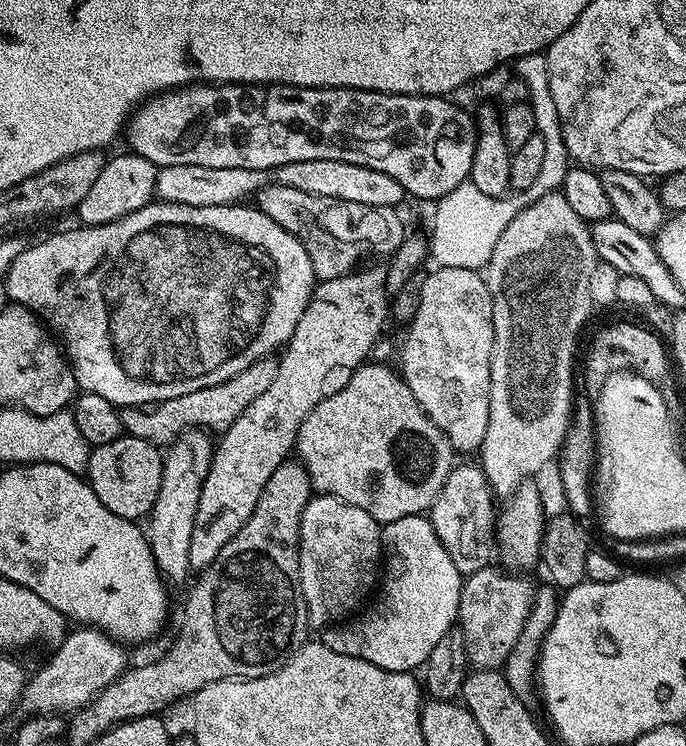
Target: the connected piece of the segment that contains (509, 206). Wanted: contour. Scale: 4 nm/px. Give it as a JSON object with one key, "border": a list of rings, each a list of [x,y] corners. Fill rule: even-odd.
{"border":[[[531,52],[529,56],[521,56],[514,64],[515,75],[526,84],[529,96],[526,99],[532,107],[536,131],[546,142],[546,159],[542,161],[542,171],[530,186],[519,189],[518,194],[491,196],[482,194],[478,186],[465,182],[454,186],[450,194],[441,196],[435,201],[436,213],[432,216],[432,232],[428,236],[428,251],[430,260],[436,268],[471,268],[473,270],[487,269],[490,254],[494,254],[494,246],[498,246],[498,238],[502,238],[502,230],[514,222],[514,218],[523,208],[530,206],[548,192],[555,192],[566,178],[570,167],[570,157],[564,139],[560,133],[560,120],[554,110],[554,98],[550,98],[550,70],[548,57],[544,52]]]}

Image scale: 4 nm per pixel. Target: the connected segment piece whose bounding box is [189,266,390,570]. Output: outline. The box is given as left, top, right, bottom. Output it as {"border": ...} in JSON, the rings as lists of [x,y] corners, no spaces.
{"border":[[[383,267],[359,272],[319,281],[313,287],[306,310],[302,310],[302,318],[298,318],[298,326],[294,326],[294,334],[279,353],[274,382],[270,382],[270,387],[259,398],[254,398],[254,402],[250,402],[242,414],[238,414],[233,424],[223,429],[221,436],[224,437],[215,441],[212,464],[202,482],[190,539],[189,566],[192,570],[203,570],[210,566],[210,562],[222,554],[222,546],[226,546],[226,542],[230,542],[230,538],[234,538],[238,530],[246,526],[250,514],[254,514],[254,506],[258,506],[258,498],[262,498],[266,482],[270,482],[270,474],[274,474],[274,470],[278,470],[278,466],[282,466],[282,462],[293,455],[296,435],[302,422],[311,414],[318,401],[324,399],[324,383],[328,375],[339,368],[355,370],[373,353],[374,345],[383,333],[380,331],[384,328],[384,319],[388,320],[390,316],[390,293],[384,284]]]}

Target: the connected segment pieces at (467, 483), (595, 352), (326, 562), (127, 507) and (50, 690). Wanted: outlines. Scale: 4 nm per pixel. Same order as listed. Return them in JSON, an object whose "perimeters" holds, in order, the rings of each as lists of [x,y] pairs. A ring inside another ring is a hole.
{"perimeters":[[[[457,463],[453,467],[430,509],[434,534],[438,534],[442,546],[446,546],[446,554],[450,554],[454,566],[458,566],[461,574],[489,567],[491,560],[488,559],[494,556],[494,533],[498,515],[497,509],[492,509],[494,493],[488,487],[483,468],[472,464]]],[[[616,322],[602,329],[593,340],[584,360],[584,386],[588,396],[595,398],[601,392],[606,378],[612,373],[632,371],[653,382],[660,382],[666,372],[670,370],[670,356],[666,352],[663,342],[650,330],[630,322]]],[[[313,495],[300,516],[300,585],[304,588],[309,625],[313,629],[323,630],[335,625],[341,618],[351,617],[361,607],[359,604],[368,595],[370,595],[369,597],[373,595],[381,568],[381,524],[374,518],[370,518],[370,514],[366,514],[366,510],[362,510],[358,506],[350,506],[350,502],[346,502],[342,498]]],[[[121,434],[114,442],[97,444],[89,451],[86,479],[106,510],[136,522],[147,517],[154,506],[159,487],[162,486],[163,468],[164,457],[157,445]]],[[[80,626],[75,629],[77,632],[69,631],[67,635],[64,637],[64,641],[58,645],[55,649],[56,652],[52,656],[52,661],[49,664],[44,664],[40,669],[37,670],[36,676],[34,675],[29,679],[28,683],[24,686],[24,693],[20,695],[20,702],[18,705],[19,711],[24,711],[24,714],[31,714],[35,708],[44,708],[44,711],[47,715],[55,715],[55,714],[71,714],[76,711],[78,708],[84,708],[96,695],[102,690],[106,690],[106,686],[110,686],[116,679],[118,679],[121,674],[123,674],[124,669],[126,667],[126,661],[124,661],[124,652],[125,649],[121,647],[117,641],[113,640],[111,636],[108,635],[107,632],[100,631],[99,628],[89,628],[87,626]]]]}

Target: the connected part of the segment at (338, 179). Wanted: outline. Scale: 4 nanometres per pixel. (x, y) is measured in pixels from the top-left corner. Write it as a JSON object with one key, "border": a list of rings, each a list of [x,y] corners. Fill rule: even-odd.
{"border":[[[337,160],[286,162],[286,166],[271,169],[270,176],[275,183],[282,186],[304,190],[308,194],[342,199],[345,202],[365,203],[367,206],[393,207],[399,205],[399,200],[405,199],[406,196],[403,186],[394,182],[394,178],[378,170],[370,170],[366,166],[356,166],[354,162],[338,162]]]}

